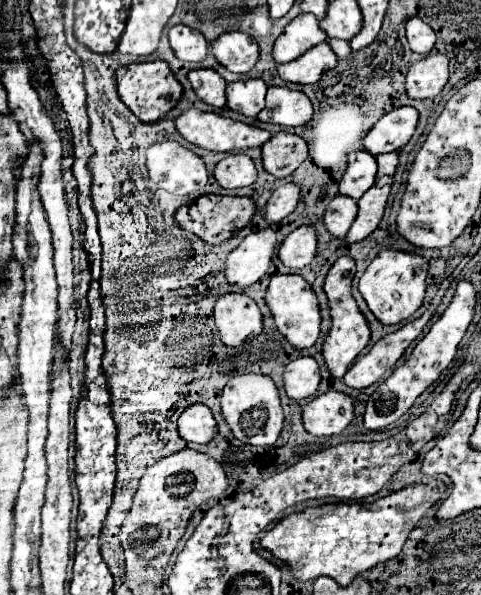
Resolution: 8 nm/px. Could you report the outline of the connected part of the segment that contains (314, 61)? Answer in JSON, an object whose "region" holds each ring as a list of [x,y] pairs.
{"region":[[[322,42],[292,62],[276,64],[276,68],[282,80],[294,82],[294,84],[308,84],[308,80],[312,82],[320,80],[326,70],[336,66],[336,62],[338,58],[328,46],[328,42]]]}

